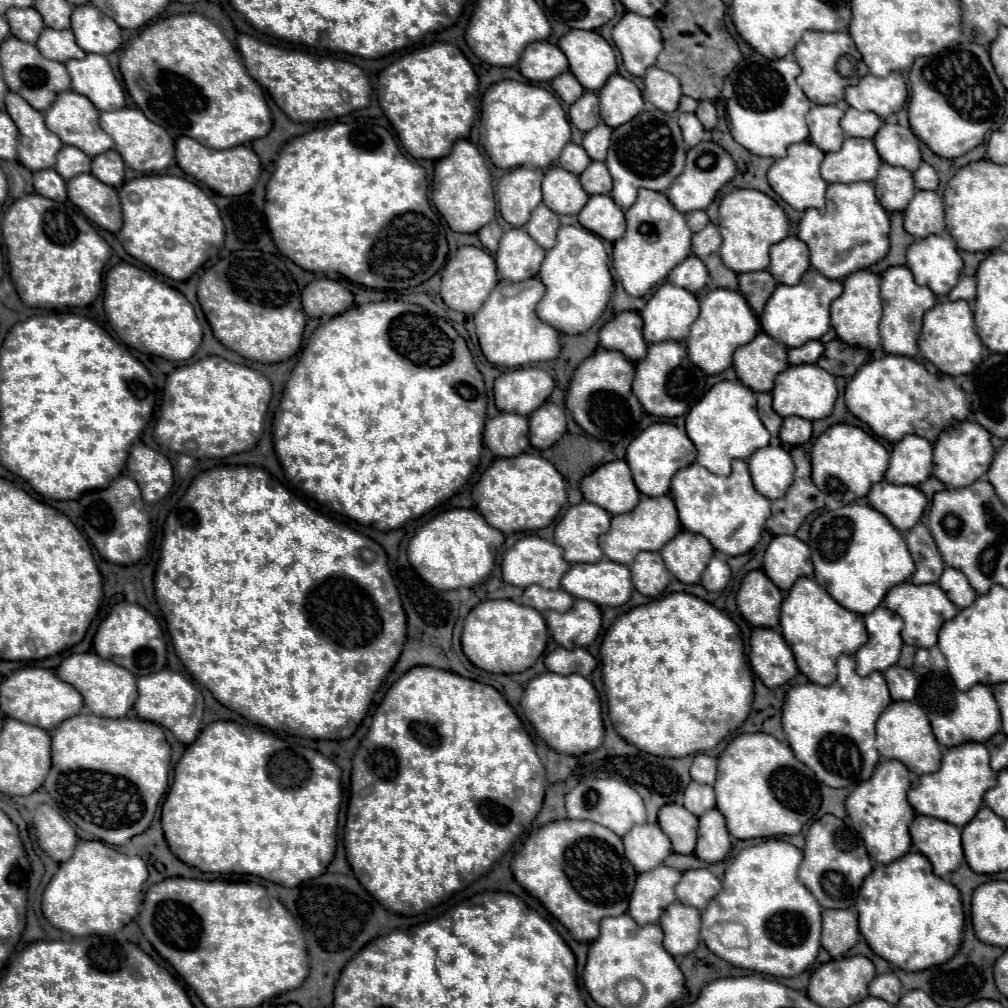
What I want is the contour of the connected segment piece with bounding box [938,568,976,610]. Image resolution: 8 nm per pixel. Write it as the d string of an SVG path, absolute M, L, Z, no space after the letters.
M946 568L940 576L940 588L948 594L948 598L962 610L968 608L976 600L976 592L972 590L970 582L964 578L964 574L956 568Z

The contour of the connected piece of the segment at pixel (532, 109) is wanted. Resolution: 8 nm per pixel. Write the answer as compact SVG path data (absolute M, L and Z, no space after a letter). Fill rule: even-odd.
M502 80L482 96L482 146L492 164L504 170L516 166L548 168L570 142L570 122L556 95L528 82Z

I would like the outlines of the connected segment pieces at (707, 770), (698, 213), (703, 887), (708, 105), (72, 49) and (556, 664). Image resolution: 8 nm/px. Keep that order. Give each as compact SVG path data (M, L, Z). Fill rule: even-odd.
M696 754L694 764L690 768L692 780L700 782L700 784L714 784L716 778L716 758L708 756L708 754Z
M694 210L694 212L686 214L686 222L688 222L688 226L690 226L692 232L700 232L702 228L706 228L706 224L710 220L708 220L708 214L704 210Z
M706 868L686 870L676 886L676 896L680 902L704 910L704 906L720 892L720 886L722 882Z
M702 100L702 102L698 104L696 116L700 118L700 122L704 124L706 130L712 130L712 128L716 126L716 106L714 106L710 100Z
M44 28L36 48L44 58L52 58L56 62L66 62L70 58L84 58L86 52L76 44L74 32L72 30L54 30L54 28Z
M562 646L546 654L544 664L548 670L556 674L580 674L580 676L590 676L592 670L596 668L596 660L588 650L584 648L566 650Z

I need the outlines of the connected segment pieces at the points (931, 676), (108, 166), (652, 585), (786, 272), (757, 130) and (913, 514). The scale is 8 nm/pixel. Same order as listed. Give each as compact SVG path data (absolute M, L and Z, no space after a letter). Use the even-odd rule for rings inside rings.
M928 672L920 678L914 702L928 714L934 736L942 746L952 748L962 742L986 742L1000 732L1000 710L986 684L976 684L968 692L960 692L948 672Z
M108 150L92 158L92 174L108 186L114 186L114 188L122 186L124 170L126 170L126 164L116 150Z
M638 552L632 566L634 588L644 596L658 596L666 590L670 582L670 572L658 552Z
M788 236L770 248L768 272L776 278L778 284L792 286L792 282L800 282L808 266L810 266L810 250L796 236Z
M754 52L744 58L738 68L726 76L722 96L732 124L732 138L756 156L784 158L790 144L808 140L806 112L812 102L796 84L800 66L790 58L768 60Z
M888 480L872 486L868 504L876 506L900 532L910 530L924 514L928 500L916 486L896 486Z

